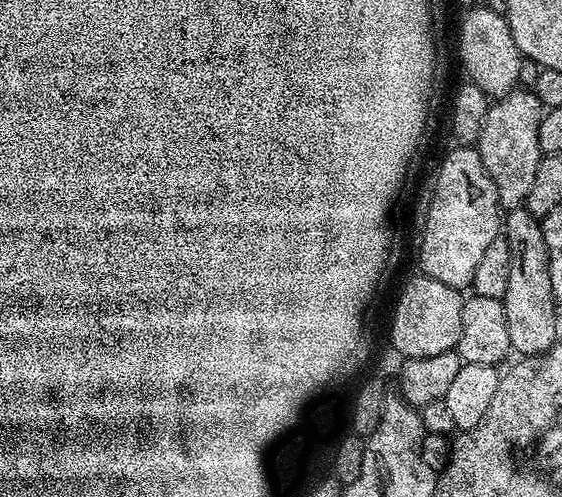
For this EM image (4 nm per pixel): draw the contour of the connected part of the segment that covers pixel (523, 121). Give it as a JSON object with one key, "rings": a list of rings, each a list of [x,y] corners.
{"rings":[[[515,88],[510,93],[503,94],[497,100],[489,103],[484,128],[478,137],[476,149],[480,160],[484,160],[484,168],[488,172],[488,176],[492,176],[492,184],[496,184],[498,201],[503,207],[521,207],[532,188],[532,180],[536,180],[536,172],[544,157],[540,148],[540,136],[538,135],[543,113],[544,107],[540,104],[538,97],[535,96],[533,89],[530,88]]]}

